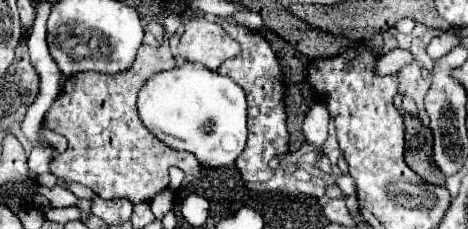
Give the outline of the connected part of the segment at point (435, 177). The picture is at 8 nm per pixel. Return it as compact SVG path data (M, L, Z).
M404 115L406 125L406 165L414 169L424 181L432 185L444 185L446 177L442 177L440 169L432 161L432 131L424 127L418 117Z

